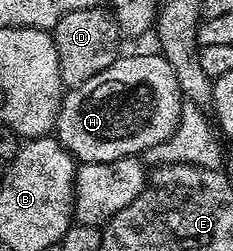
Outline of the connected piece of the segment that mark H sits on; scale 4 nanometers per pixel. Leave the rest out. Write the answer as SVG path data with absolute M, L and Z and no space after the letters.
M160 52L137 53L134 57L118 56L99 75L91 75L87 83L72 86L62 96L57 112L55 136L78 162L107 163L120 157L144 154L151 147L163 143L173 134L179 123L183 98L171 63Z

